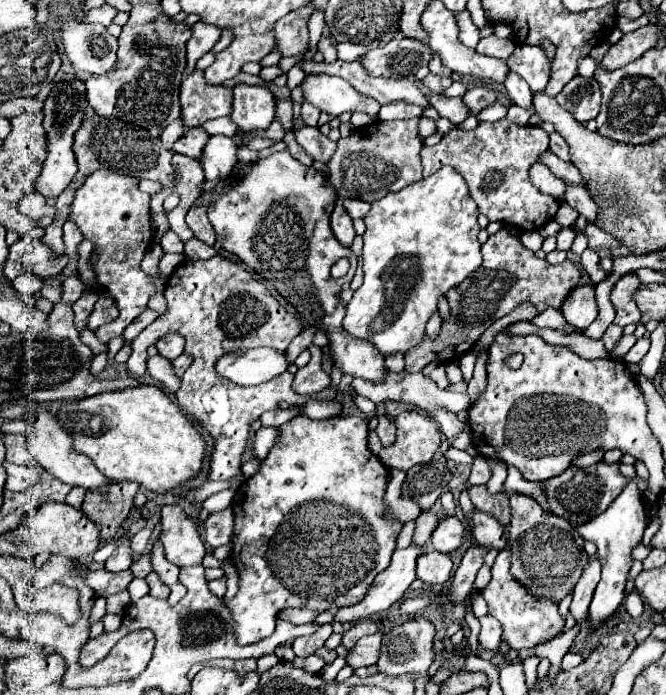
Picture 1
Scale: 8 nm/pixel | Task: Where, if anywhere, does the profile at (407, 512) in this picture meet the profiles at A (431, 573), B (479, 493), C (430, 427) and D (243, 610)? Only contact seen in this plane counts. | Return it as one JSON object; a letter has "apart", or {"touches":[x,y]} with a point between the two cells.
{"A":"apart","B":"apart","C":{"touches":[398,469]},"D":{"touches":[384,503]}}

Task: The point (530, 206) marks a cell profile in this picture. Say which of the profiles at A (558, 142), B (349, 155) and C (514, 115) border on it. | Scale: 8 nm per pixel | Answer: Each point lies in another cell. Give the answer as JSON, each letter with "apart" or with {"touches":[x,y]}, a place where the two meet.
{"A":{"touches":[548,142]},"B":{"touches":[420,161]},"C":{"touches":[516,123]}}

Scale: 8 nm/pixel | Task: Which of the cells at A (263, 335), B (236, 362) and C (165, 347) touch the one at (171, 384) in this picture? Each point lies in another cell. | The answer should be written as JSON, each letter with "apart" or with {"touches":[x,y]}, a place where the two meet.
{"A":{"touches":[179,386]},"B":"apart","C":{"touches":[164,357]}}

